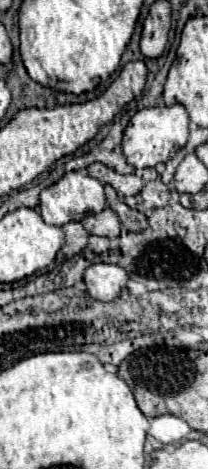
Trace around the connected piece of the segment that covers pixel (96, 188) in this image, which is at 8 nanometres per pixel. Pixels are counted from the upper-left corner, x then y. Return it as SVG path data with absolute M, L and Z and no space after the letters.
M72 170L66 172L56 184L48 186L40 192L40 214L46 224L52 226L64 226L66 222L80 222L86 214L102 212L106 206L104 202L104 188L96 178L90 178L84 170Z

